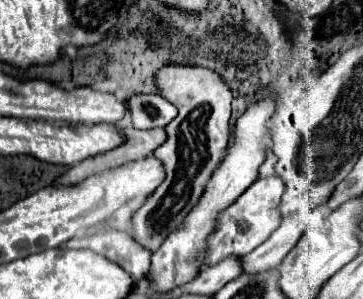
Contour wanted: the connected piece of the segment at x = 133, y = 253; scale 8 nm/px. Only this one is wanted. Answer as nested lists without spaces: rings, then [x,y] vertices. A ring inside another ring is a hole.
[[[105,230],[87,238],[73,238],[67,242],[67,248],[89,248],[97,254],[103,254],[127,270],[135,280],[141,280],[149,274],[151,252],[147,252],[147,248],[143,248],[129,232]]]

